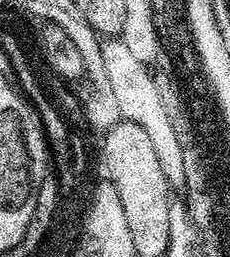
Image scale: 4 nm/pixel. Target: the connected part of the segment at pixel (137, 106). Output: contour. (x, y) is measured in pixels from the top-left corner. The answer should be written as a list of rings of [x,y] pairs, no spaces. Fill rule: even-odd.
[[[107,39],[101,47],[101,59],[105,59],[107,72],[106,86],[113,91],[113,99],[117,99],[119,116],[124,121],[137,123],[142,127],[153,142],[157,150],[157,159],[161,162],[161,171],[165,171],[167,181],[173,187],[182,186],[186,179],[187,170],[183,165],[184,144],[179,143],[179,133],[175,130],[175,121],[171,118],[171,109],[155,82],[155,77],[150,73],[149,65],[136,59],[125,47],[120,39]]]

